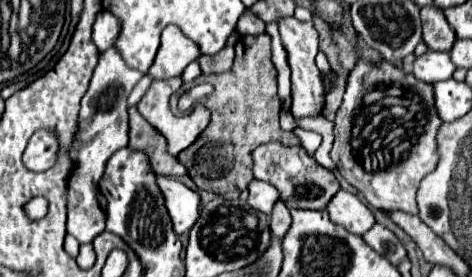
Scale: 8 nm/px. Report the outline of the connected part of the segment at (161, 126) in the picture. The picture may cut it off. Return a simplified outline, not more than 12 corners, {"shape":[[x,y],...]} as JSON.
{"shape":[[182,78],[154,80],[138,102],[140,114],[178,156],[210,124],[210,110],[196,105],[174,116],[168,98]]}

